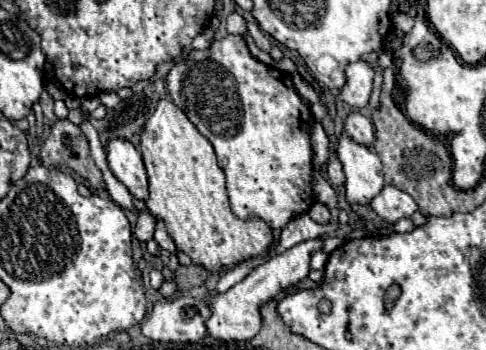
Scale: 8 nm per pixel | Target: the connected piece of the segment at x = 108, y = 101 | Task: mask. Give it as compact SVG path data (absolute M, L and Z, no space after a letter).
M113 90L103 91L98 97L100 98L101 104L104 105L107 110L114 109L121 101L116 91Z

